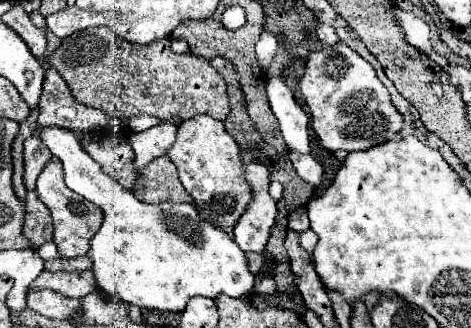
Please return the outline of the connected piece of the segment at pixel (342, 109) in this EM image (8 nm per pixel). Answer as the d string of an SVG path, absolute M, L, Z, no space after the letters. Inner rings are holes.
M345 43L309 53L299 89L311 111L311 127L331 153L365 151L393 139L403 129L403 117L395 111L389 91L379 81L375 69Z

